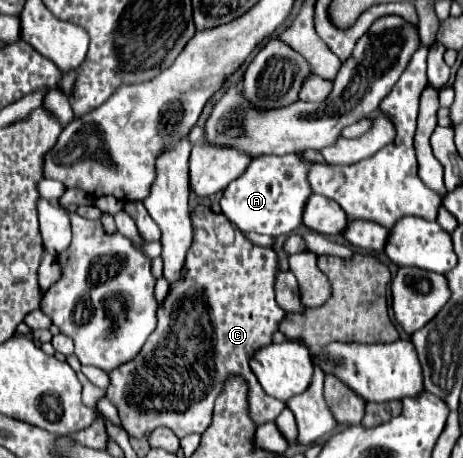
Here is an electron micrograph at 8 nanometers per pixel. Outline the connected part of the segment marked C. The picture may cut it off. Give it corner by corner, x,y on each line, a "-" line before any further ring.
203,204
193,208
191,222
195,236
185,260
183,276
177,284
171,286
163,308
157,310
159,322
153,336
149,336
145,348
137,358
133,358
129,364
123,364
121,368
115,368
109,374
111,386
107,388
107,398
119,410
119,418
127,434
135,438
141,438
143,434
149,434
153,428
163,424
169,426
179,438
191,432
203,434
211,424
213,400
219,396
221,386
229,374
245,376
245,380
249,382
249,410
257,424
275,420
285,408
285,404
281,404
277,398
265,394
249,366
249,360
255,356
255,352
273,342
273,334
279,330
281,322
287,316
287,312
275,302
273,286
279,274
277,252
273,248
255,246
241,234
237,226
229,222
227,216
213,212

